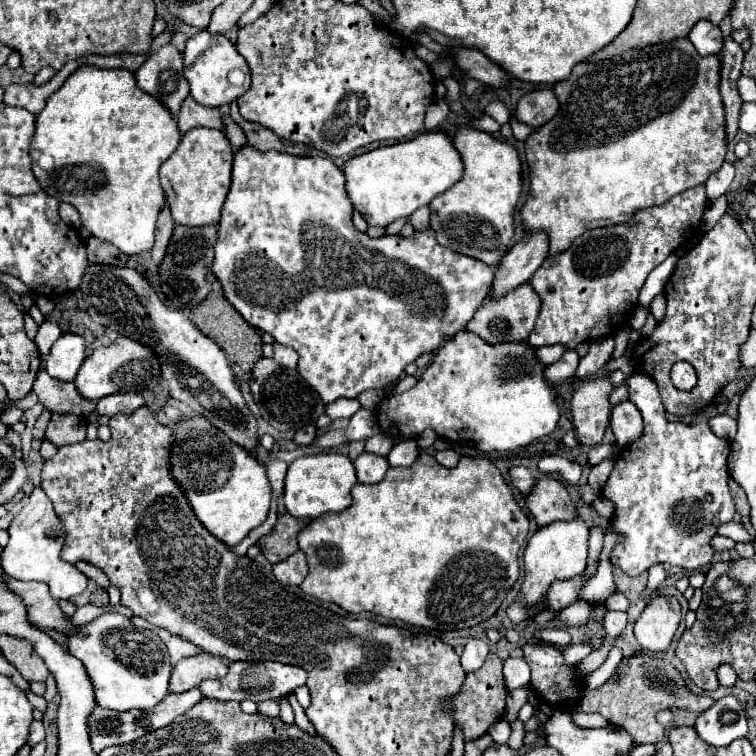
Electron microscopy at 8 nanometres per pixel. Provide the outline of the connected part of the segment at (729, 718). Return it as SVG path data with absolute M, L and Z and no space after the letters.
M733 695L715 701L697 717L695 729L699 737L715 747L725 747L747 733L747 715L743 703Z

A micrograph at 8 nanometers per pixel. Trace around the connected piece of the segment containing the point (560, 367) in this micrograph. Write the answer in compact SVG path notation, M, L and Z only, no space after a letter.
M565 351L559 361L555 361L555 363L545 367L543 377L547 381L565 381L565 379L573 377L573 373L577 369L577 363L579 363L577 351Z

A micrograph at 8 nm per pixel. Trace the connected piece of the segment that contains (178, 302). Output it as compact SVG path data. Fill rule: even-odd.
M175 225L167 255L163 257L161 265L157 267L157 277L161 283L161 291L179 311L191 311L199 305L211 291L215 277L211 275L213 263L213 245L215 245L215 227L183 227Z

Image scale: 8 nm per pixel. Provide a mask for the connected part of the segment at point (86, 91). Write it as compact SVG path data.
M93 65L91 67L79 67L47 99L45 109L35 117L35 131L33 131L33 139L31 139L31 145L29 145L29 155L33 159L31 171L33 171L35 179L39 181L39 185L43 187L43 191L47 195L57 197L63 203L71 203L79 211L83 229L87 229L93 237L119 247L125 255L135 255L135 253L149 251L153 247L153 231L155 231L157 215L159 215L161 205L165 203L165 193L159 185L159 167L177 149L179 139L181 139L181 133L177 129L177 121L173 119L173 115L169 111L165 111L165 105L161 105L155 97L149 97L145 91L137 89L137 85L133 81L133 73L129 73L127 69L101 69L101 67L93 67Z

